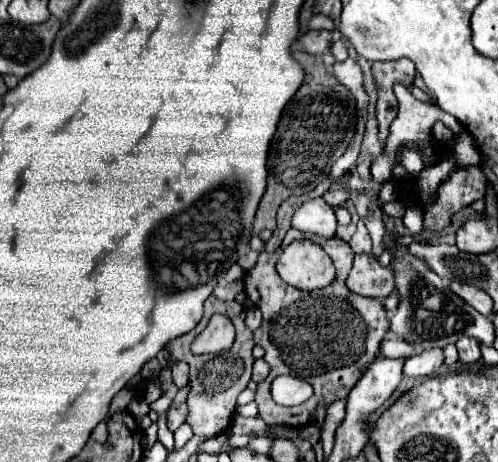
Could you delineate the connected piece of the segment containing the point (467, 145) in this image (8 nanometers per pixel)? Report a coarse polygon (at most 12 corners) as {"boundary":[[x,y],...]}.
{"boundary":[[470,133],[456,145],[460,167],[480,165],[480,155]]}

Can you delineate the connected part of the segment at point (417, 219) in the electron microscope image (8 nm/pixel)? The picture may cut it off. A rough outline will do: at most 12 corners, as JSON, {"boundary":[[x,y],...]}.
{"boundary":[[418,205],[406,209],[404,225],[412,235],[422,233]]}

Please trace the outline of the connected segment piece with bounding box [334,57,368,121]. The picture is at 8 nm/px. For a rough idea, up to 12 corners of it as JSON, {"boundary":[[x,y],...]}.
{"boundary":[[354,59],[334,63],[336,79],[356,99],[358,119],[366,117],[368,95],[362,85],[362,71]]}

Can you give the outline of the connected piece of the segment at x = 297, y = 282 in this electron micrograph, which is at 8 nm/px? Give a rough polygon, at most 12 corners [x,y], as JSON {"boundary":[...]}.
{"boundary":[[308,239],[290,243],[276,269],[298,289],[334,281],[324,249]]}

